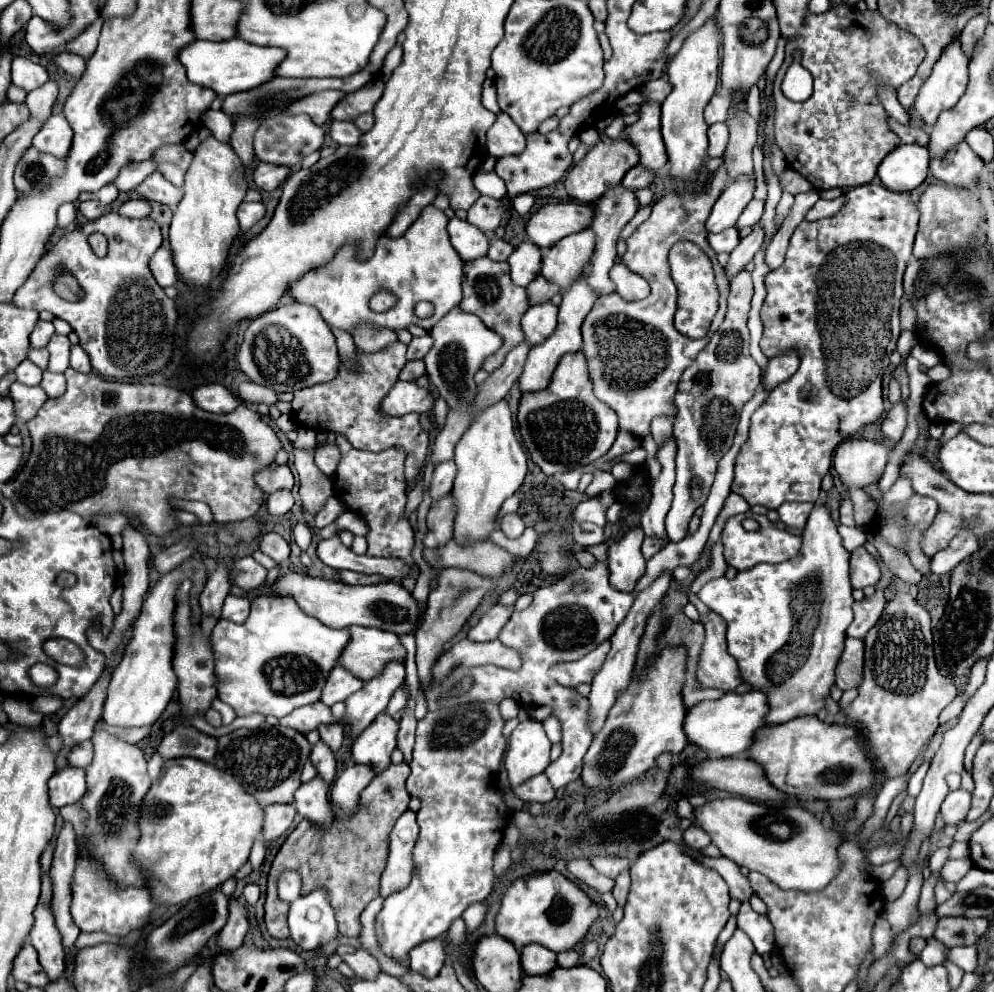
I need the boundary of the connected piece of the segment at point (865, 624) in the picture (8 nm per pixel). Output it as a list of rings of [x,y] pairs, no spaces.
[[[878,589],[874,597],[870,599],[862,599],[854,603],[854,621],[848,627],[848,637],[858,637],[864,639],[866,633],[876,625],[876,621],[880,619],[882,611],[886,607],[886,597],[884,593]]]

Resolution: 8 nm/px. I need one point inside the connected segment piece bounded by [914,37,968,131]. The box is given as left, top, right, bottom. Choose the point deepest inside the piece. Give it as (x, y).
(946, 85)

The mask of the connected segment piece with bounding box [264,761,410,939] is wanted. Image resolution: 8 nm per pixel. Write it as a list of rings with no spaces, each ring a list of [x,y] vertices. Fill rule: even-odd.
[[[402,761],[398,765],[392,763],[384,773],[378,773],[372,779],[372,783],[362,791],[358,813],[354,813],[350,821],[334,819],[328,835],[316,829],[316,837],[314,837],[312,825],[306,825],[306,821],[300,821],[298,827],[288,835],[288,839],[280,847],[268,874],[266,905],[264,905],[266,907],[264,921],[266,921],[268,933],[276,939],[286,939],[290,935],[288,923],[286,923],[290,905],[278,899],[276,881],[284,869],[294,869],[302,875],[302,895],[316,889],[316,885],[328,885],[328,893],[332,895],[332,909],[336,911],[340,935],[356,937],[360,933],[358,915],[366,909],[366,905],[372,899],[378,897],[380,875],[386,867],[388,847],[390,847],[388,835],[396,819],[408,809],[408,803],[410,803],[410,793],[406,791],[406,761]]]

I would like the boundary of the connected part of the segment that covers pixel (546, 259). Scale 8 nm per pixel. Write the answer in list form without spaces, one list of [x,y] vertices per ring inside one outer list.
[[[592,227],[560,239],[552,247],[544,249],[542,275],[548,277],[548,281],[556,281],[556,285],[560,285],[562,289],[568,289],[584,263],[588,263],[588,259],[592,257],[594,245],[596,235],[592,233]]]

